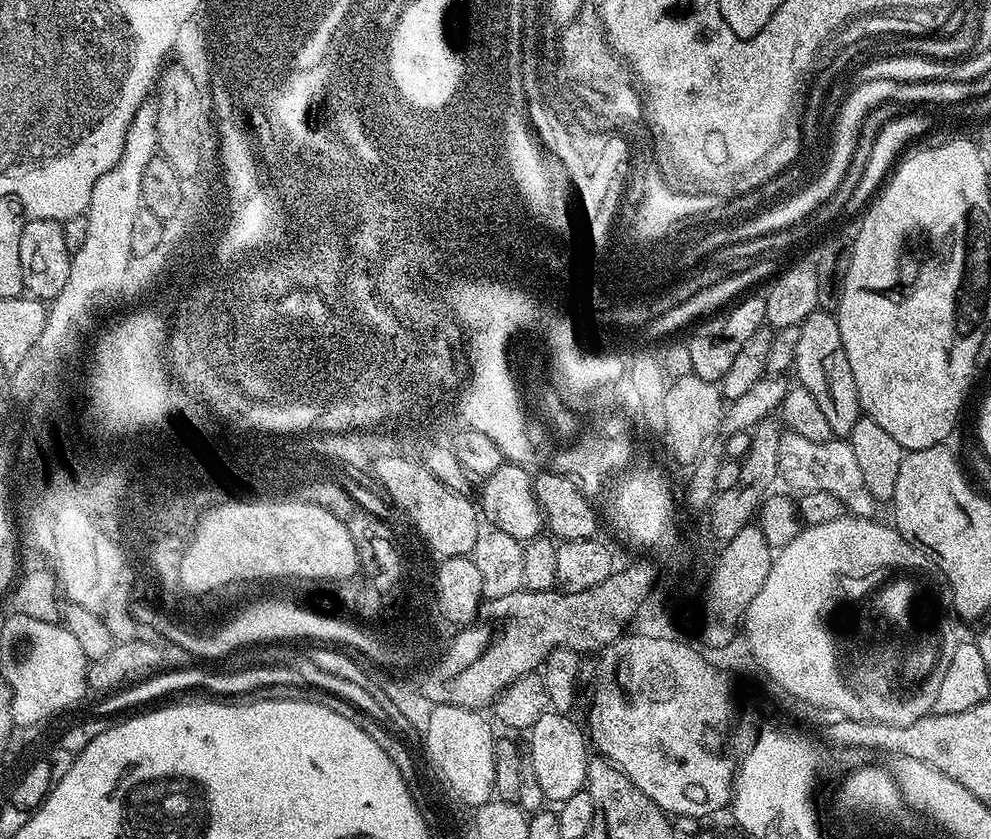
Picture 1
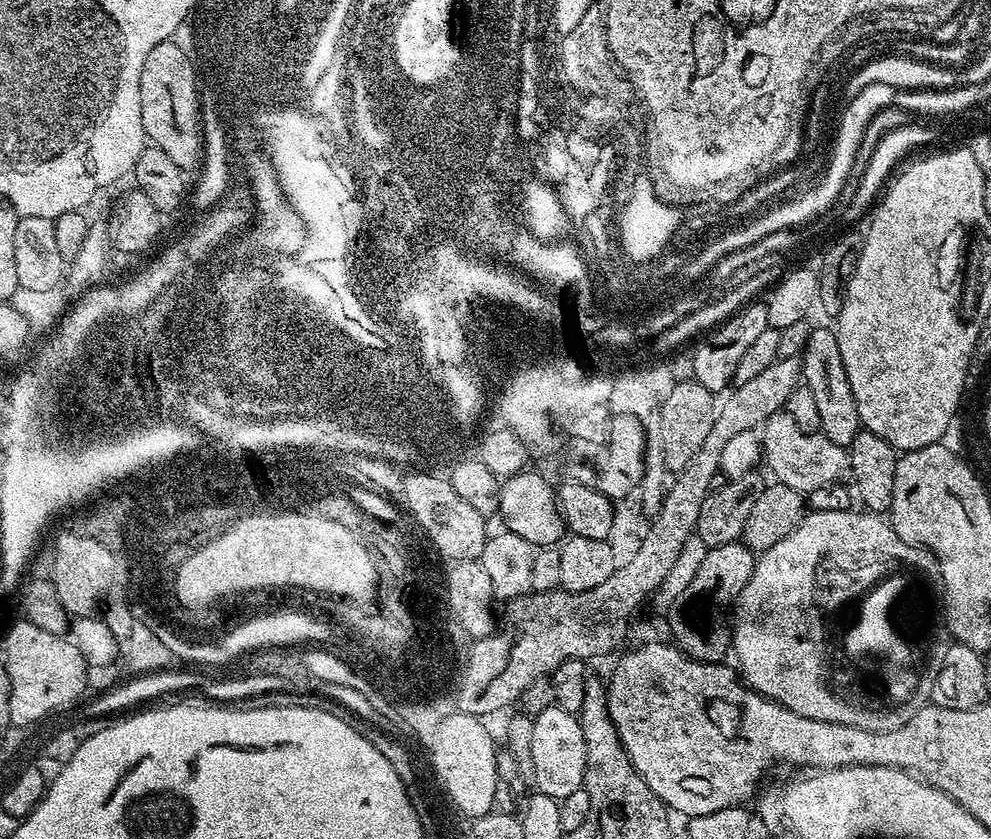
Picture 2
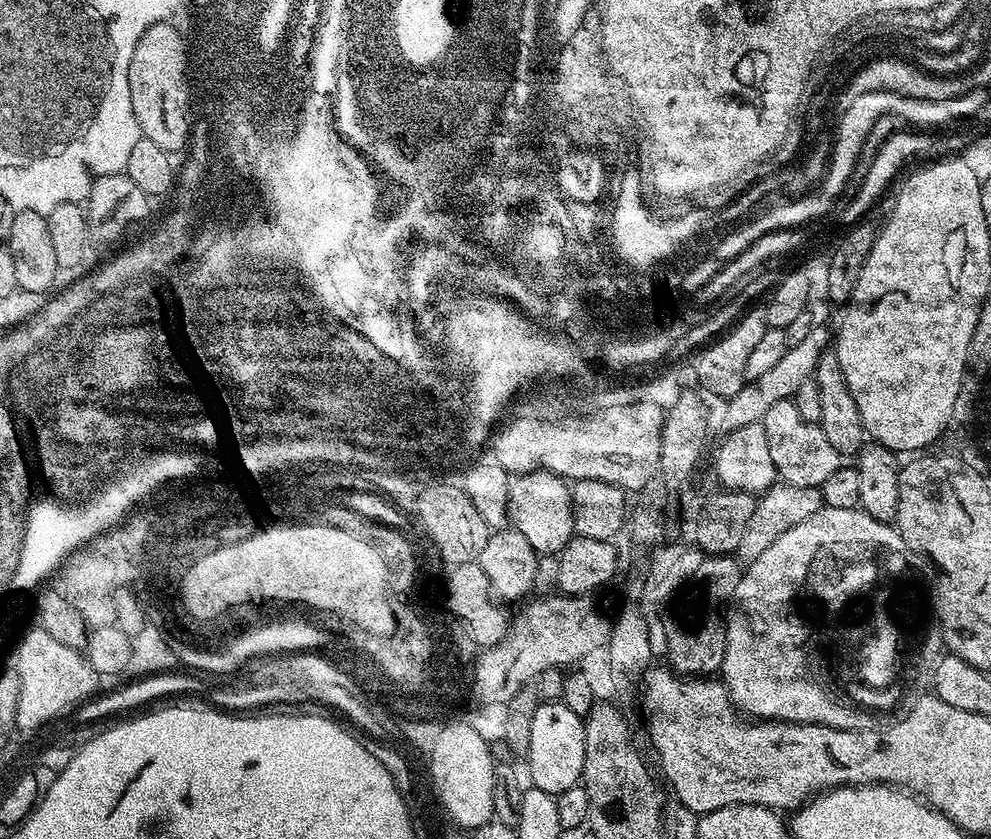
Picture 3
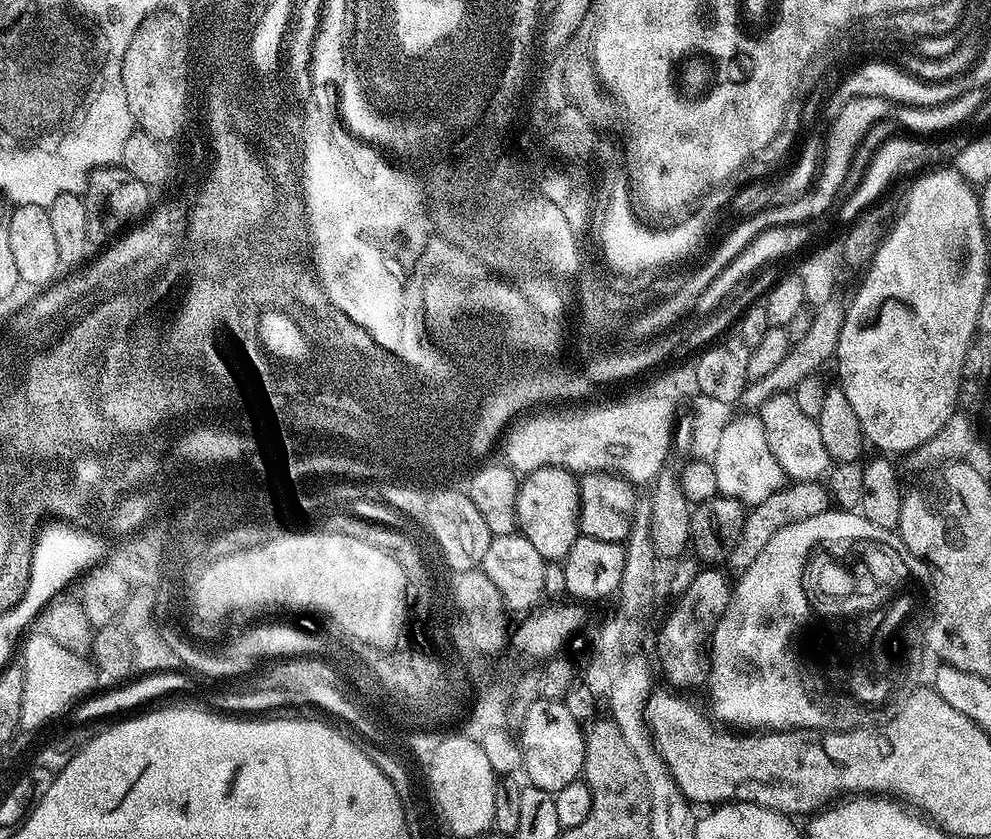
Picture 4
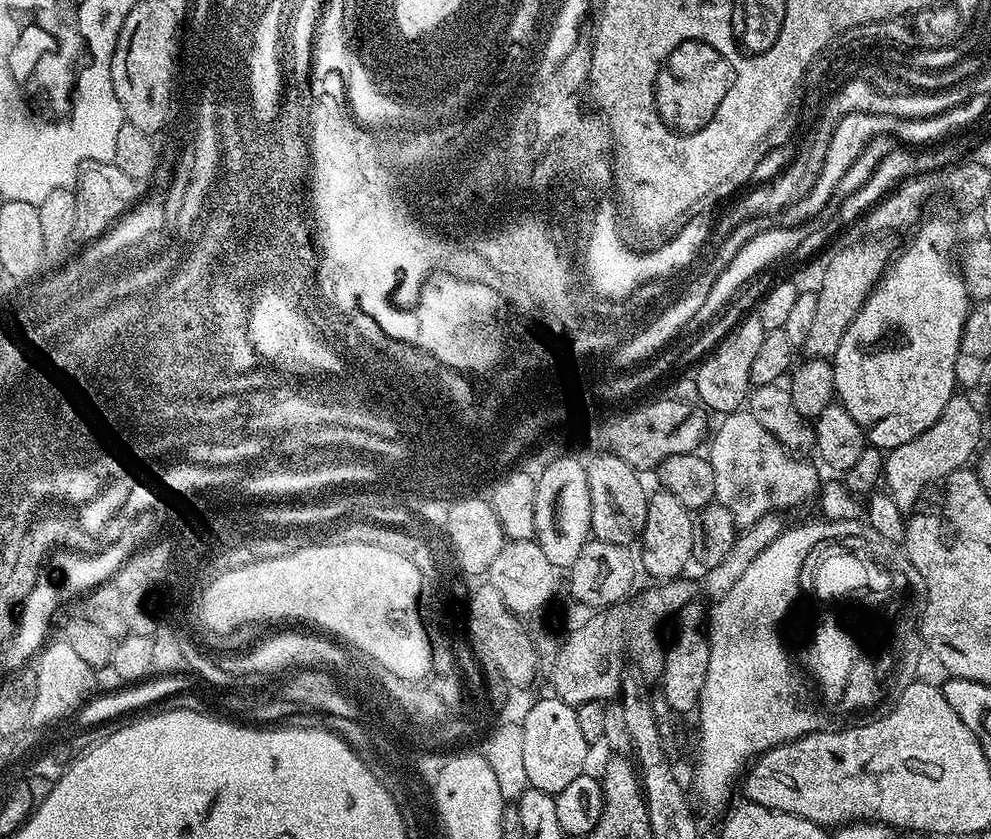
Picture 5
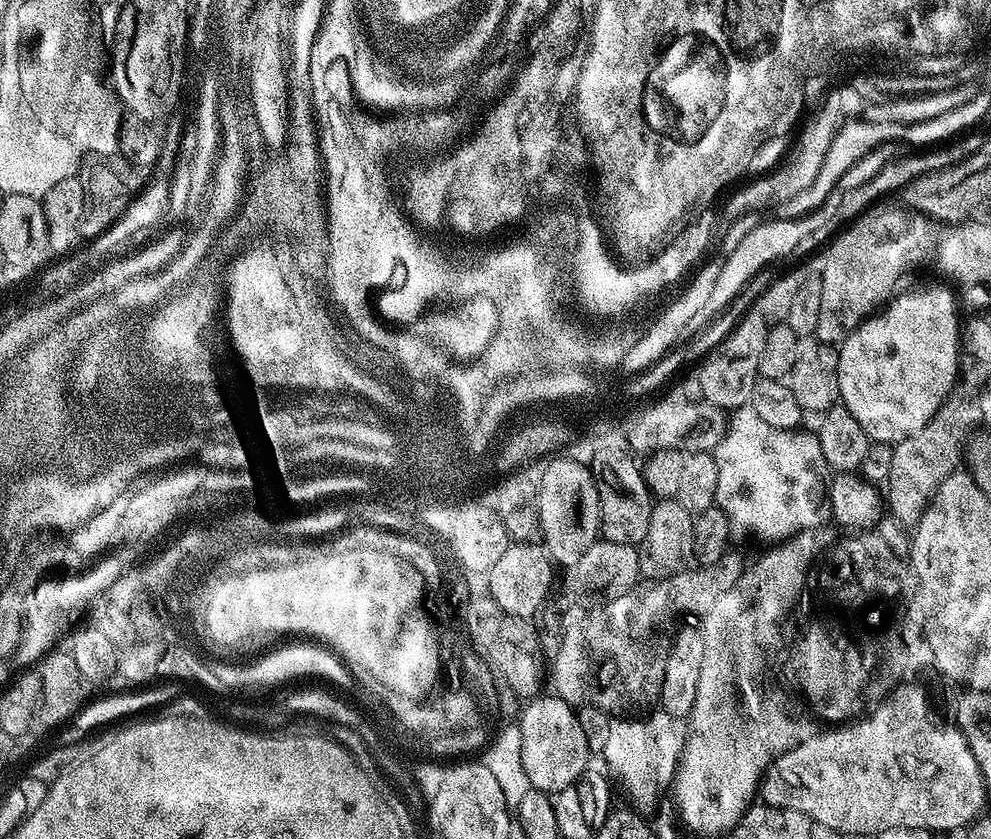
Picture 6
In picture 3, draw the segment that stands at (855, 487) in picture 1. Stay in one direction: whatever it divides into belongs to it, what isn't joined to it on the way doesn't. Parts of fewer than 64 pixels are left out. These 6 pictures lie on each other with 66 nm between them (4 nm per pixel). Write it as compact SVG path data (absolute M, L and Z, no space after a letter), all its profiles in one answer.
M795 399L774 402L766 410L763 421L766 446L770 446L770 458L774 458L776 475L783 483L794 486L819 488L842 466L842 457L822 434L819 423L804 420L798 412Z

